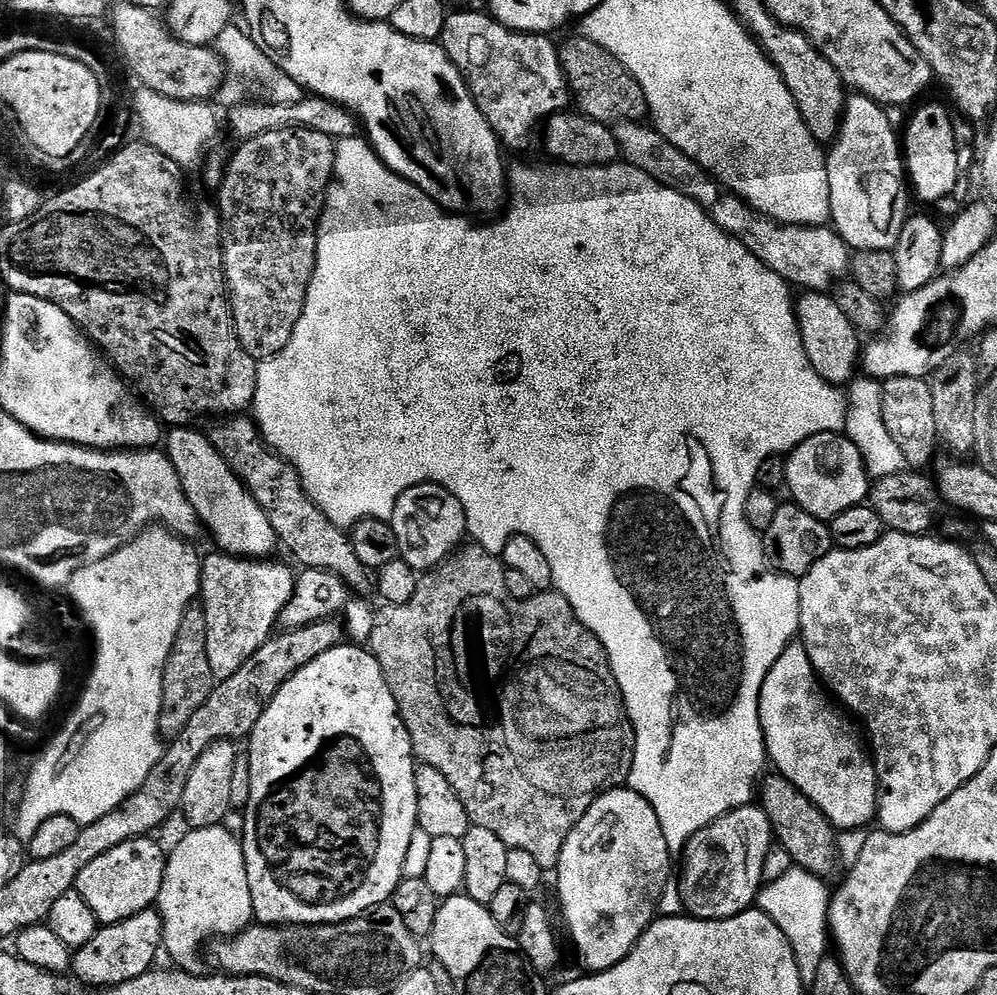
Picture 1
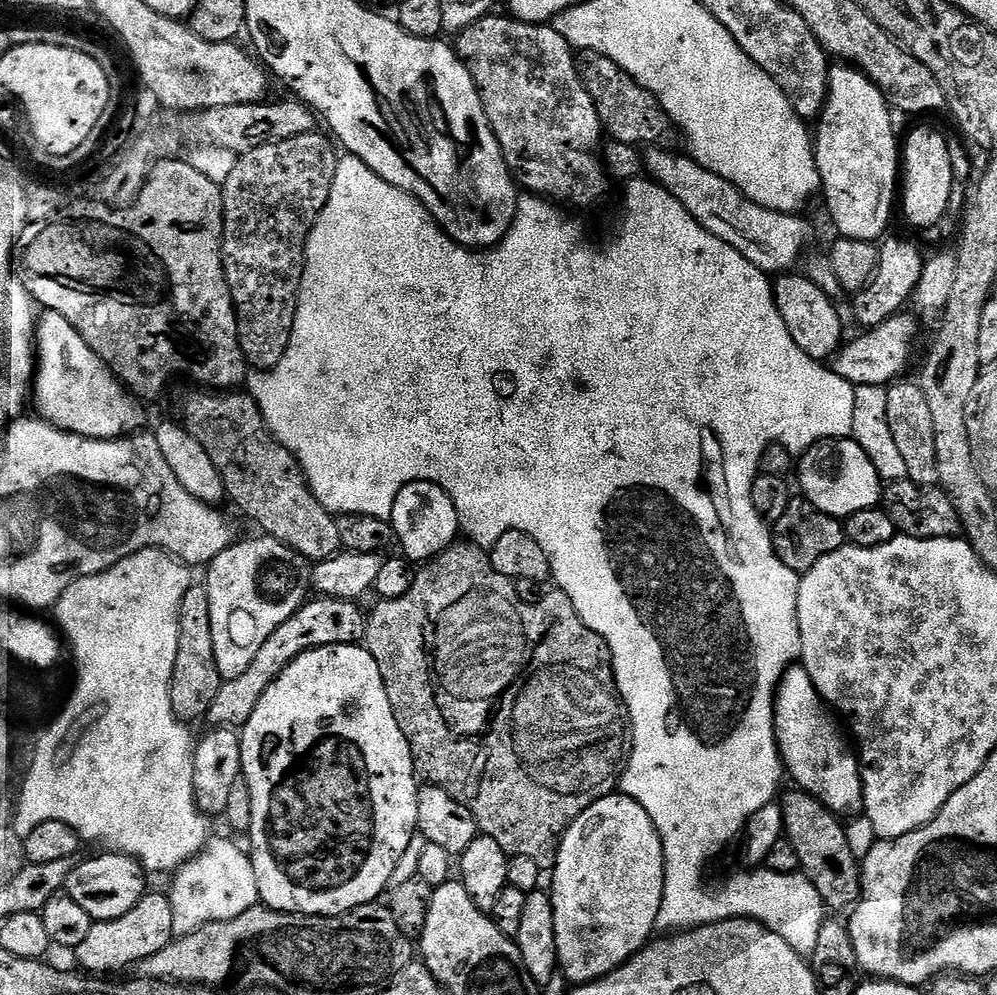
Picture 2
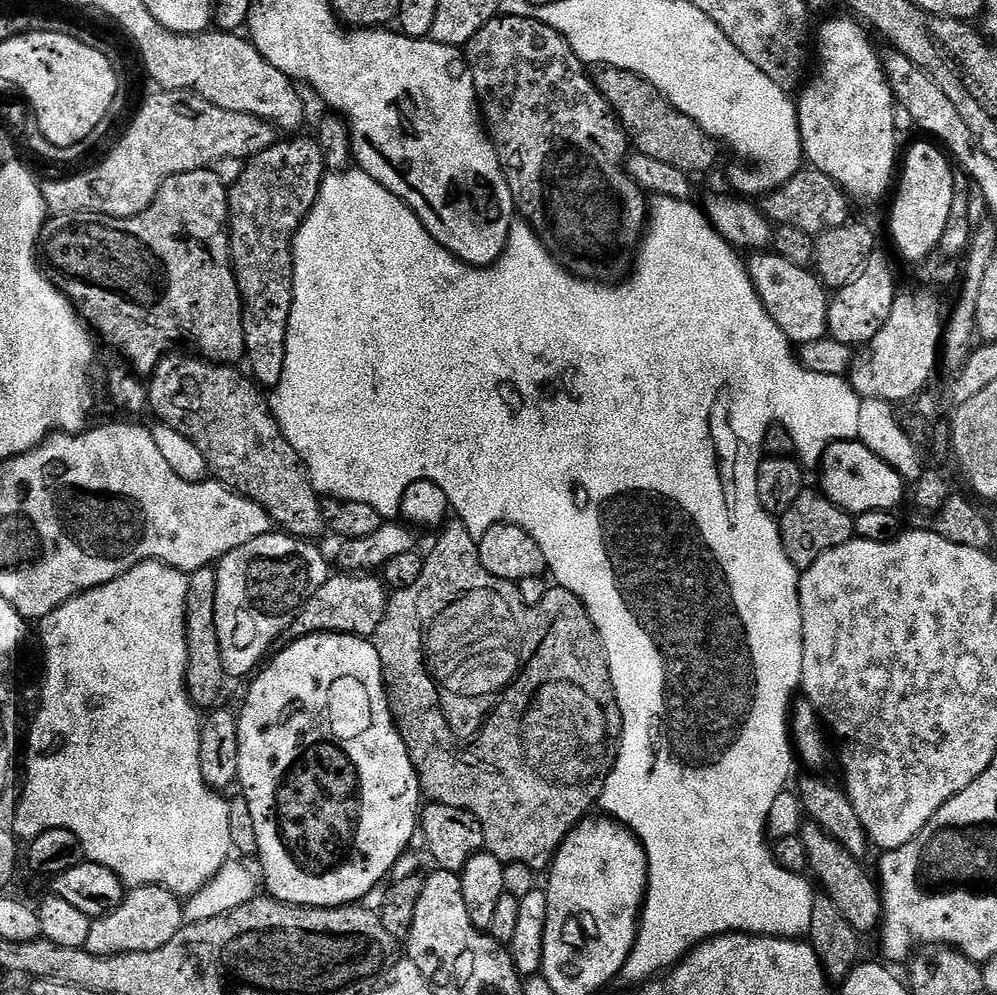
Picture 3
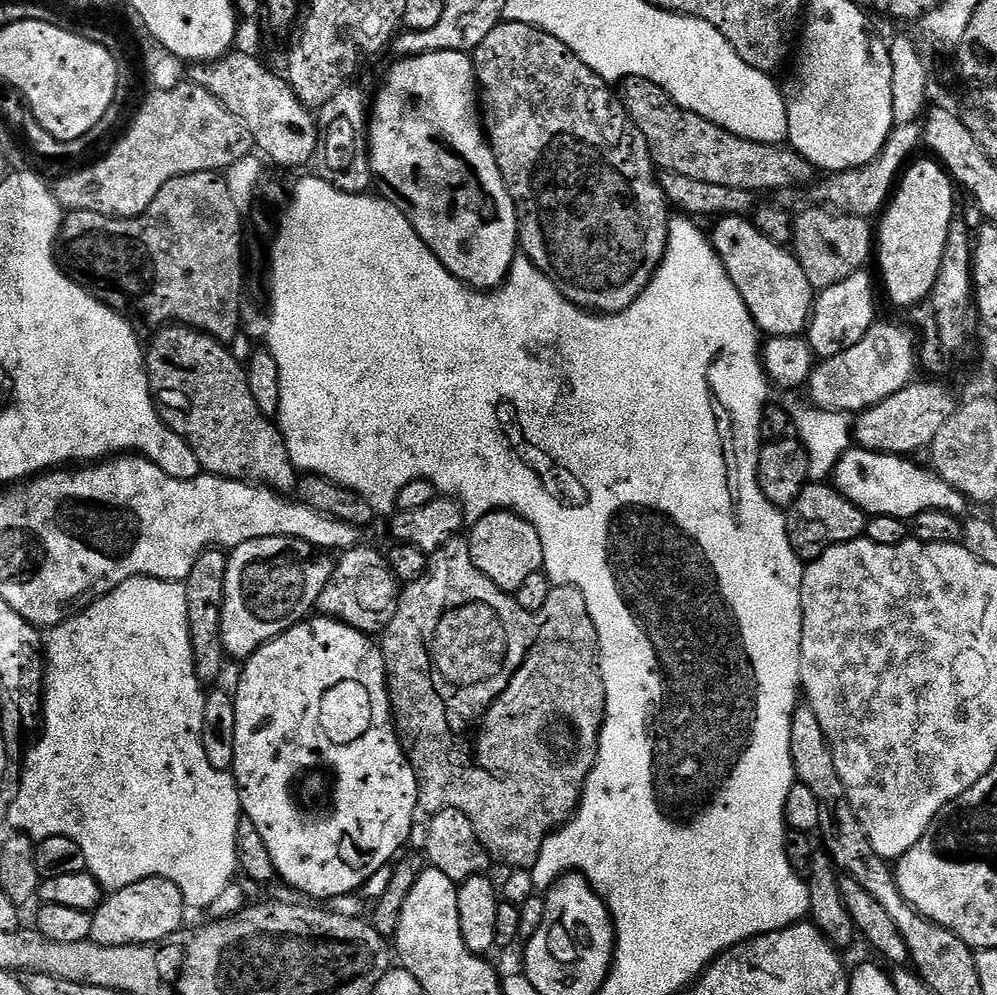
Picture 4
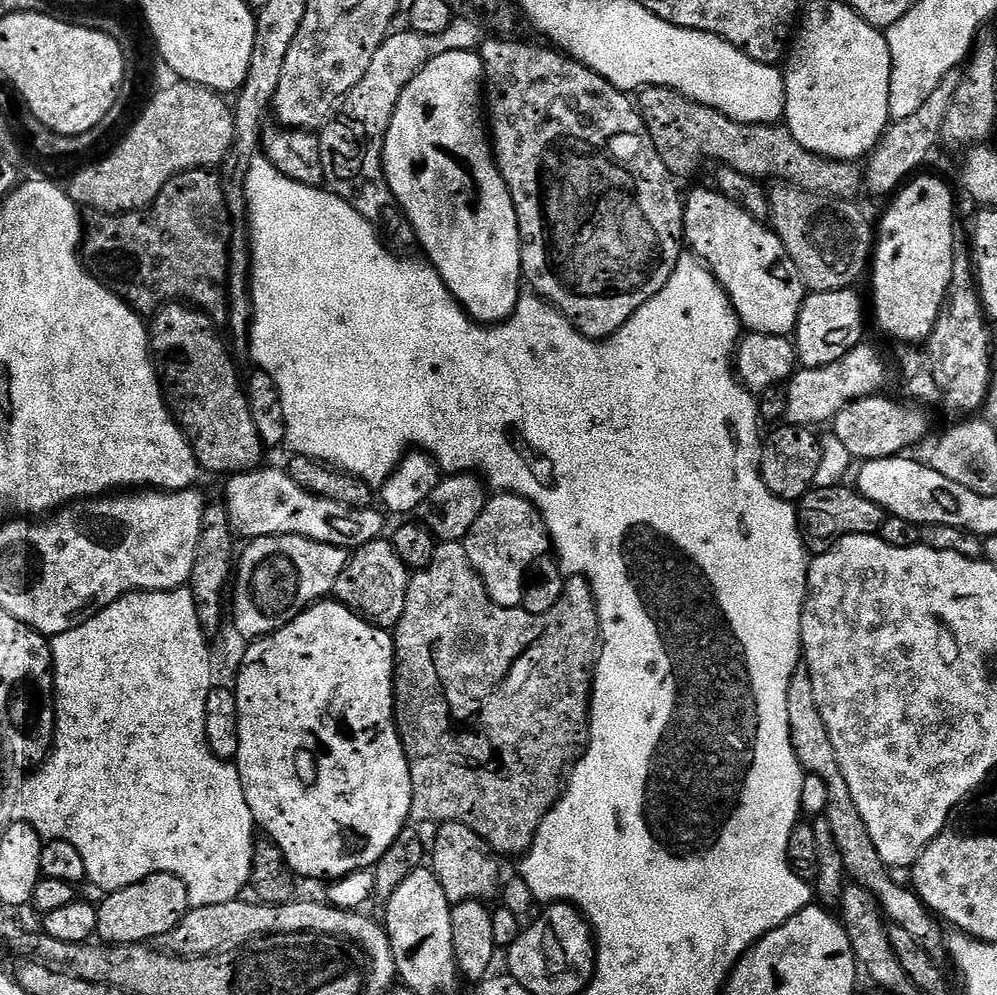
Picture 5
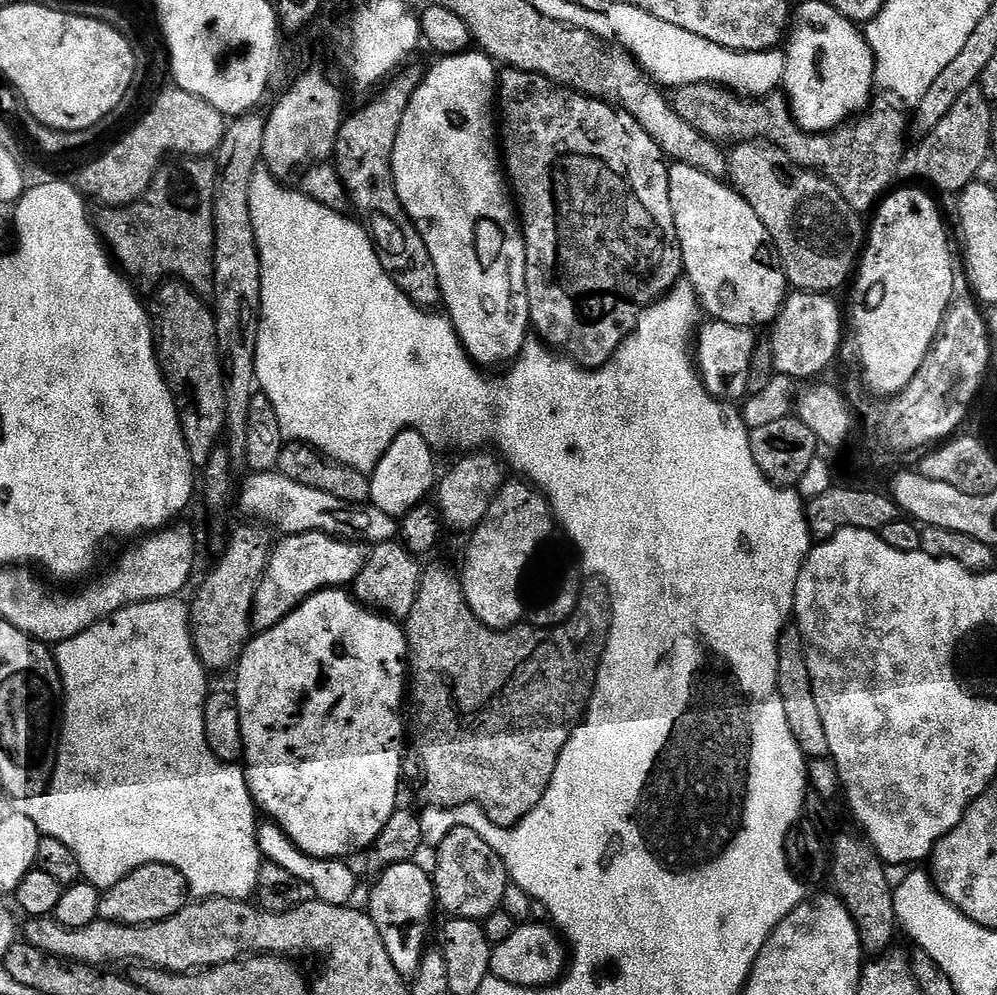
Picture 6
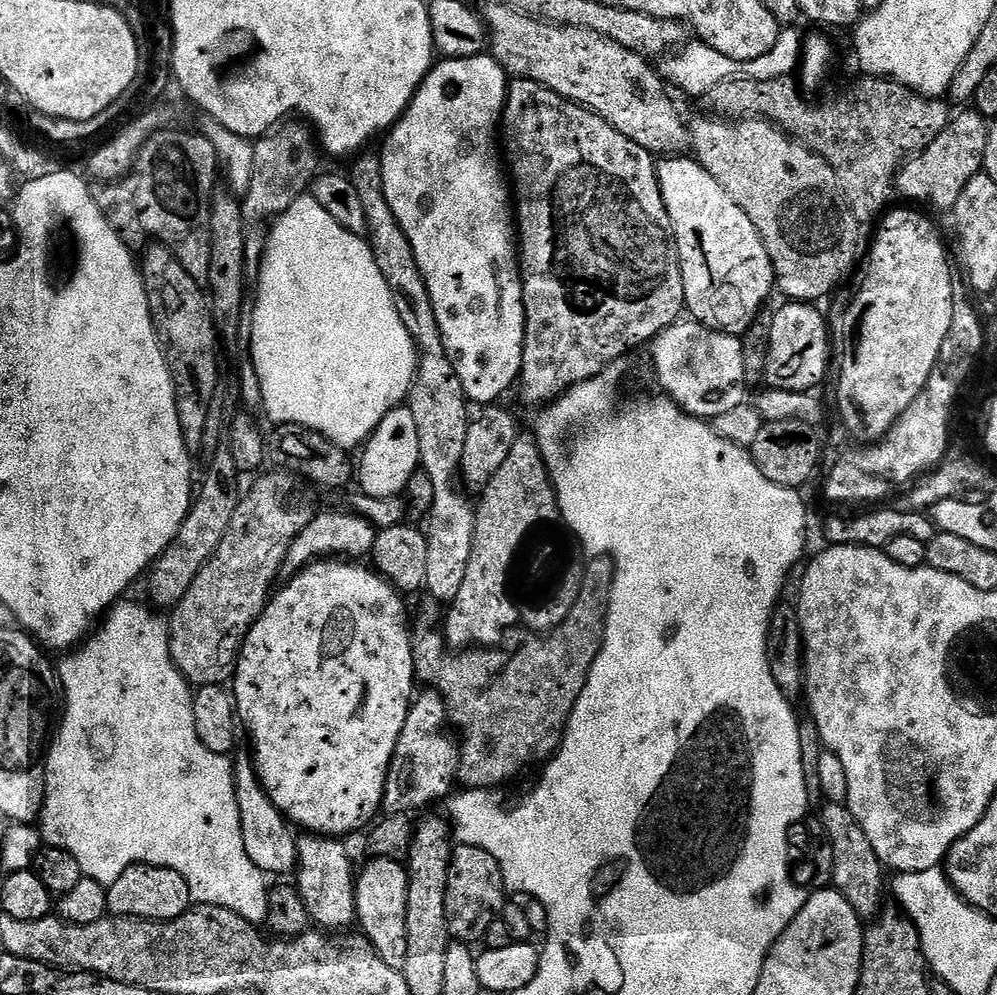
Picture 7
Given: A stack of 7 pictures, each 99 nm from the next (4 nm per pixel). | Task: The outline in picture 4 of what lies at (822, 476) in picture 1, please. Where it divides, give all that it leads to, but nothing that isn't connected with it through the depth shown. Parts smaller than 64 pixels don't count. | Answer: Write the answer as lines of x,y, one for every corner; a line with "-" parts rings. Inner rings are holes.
853,446
846,454
842,454
834,473
834,487
869,517
890,514
890,518
910,522
926,510
938,510
960,518
970,508
968,497
952,488
950,482
942,479
936,471
902,456
868,452
859,446

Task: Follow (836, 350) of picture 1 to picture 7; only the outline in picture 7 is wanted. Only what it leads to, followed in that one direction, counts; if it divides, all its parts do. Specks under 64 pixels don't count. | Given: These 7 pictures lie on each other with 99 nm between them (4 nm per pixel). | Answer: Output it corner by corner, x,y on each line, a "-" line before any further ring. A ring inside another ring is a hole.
664,158
659,161
656,173
662,190
662,198
666,202
666,210
672,219
672,229
676,231
676,249
680,255
682,266
682,286
684,287
684,306
695,323
713,328
715,332
725,332
731,336
743,337
748,327
761,315
768,295
776,288
774,266
770,262
770,254
766,254
766,246
750,218
714,182
699,162
689,158

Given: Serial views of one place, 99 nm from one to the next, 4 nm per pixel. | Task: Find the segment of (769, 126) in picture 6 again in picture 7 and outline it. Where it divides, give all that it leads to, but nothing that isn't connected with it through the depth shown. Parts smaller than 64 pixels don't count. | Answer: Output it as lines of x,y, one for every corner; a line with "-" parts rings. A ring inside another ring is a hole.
867,74
861,77
857,84
842,89
837,96
830,97
825,104
807,104
804,101
805,93
792,76
769,80
751,78
723,80
718,82
718,86
704,93
702,103
709,108
705,108
709,113
731,121
745,118
769,120
771,124
788,133
793,140
800,141
811,152
816,152
834,170
844,197
852,206
854,218
861,226
868,226
872,219
875,221
889,207
888,199
894,196
894,181
897,172
913,156
926,150
926,146
930,146
930,142
934,142
934,138
942,134
942,130
946,130
950,111
948,112
949,105
943,99
920,96
896,80
887,80
884,76

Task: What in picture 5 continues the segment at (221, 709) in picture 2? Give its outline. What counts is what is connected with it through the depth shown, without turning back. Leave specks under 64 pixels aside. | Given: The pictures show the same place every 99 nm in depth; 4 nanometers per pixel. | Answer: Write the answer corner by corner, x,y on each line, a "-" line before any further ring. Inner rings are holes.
381,538
355,549
349,555
347,566
342,574
338,574
334,596
339,603
377,628
392,630
402,618
402,610
406,610
409,579
410,570
402,558
398,558
391,539

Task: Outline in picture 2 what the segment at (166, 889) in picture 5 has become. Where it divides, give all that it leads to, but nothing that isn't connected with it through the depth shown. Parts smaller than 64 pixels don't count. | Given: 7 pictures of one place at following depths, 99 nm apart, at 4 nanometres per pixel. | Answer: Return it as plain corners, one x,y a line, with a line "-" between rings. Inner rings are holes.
149,891
134,906
134,910
129,910
127,914
122,914
122,918
113,920
97,920
93,923
90,934
86,934
86,939
82,946
74,949
74,956
81,969
85,973
95,974
104,978
107,972
120,972
123,968
138,966
146,958
158,954
167,944
172,943
174,926
171,902
164,892

